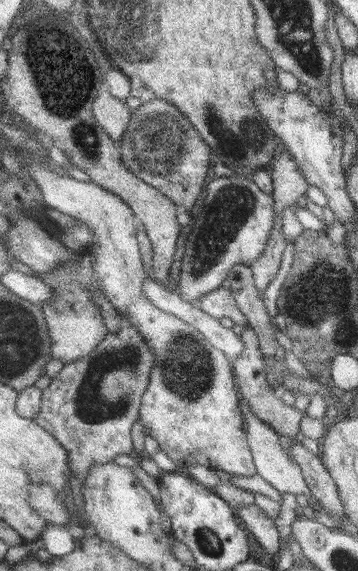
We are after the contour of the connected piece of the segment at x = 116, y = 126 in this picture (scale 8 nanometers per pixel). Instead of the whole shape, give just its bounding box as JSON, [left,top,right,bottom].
[93,89,133,142]

